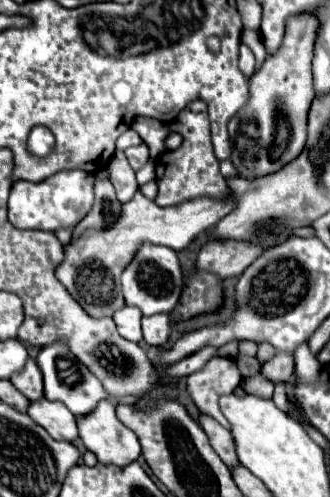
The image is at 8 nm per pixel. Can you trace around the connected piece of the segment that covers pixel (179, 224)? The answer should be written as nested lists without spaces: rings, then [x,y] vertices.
[[[137,190],[133,200],[123,204],[121,218],[111,228],[103,232],[89,230],[79,240],[69,242],[65,246],[65,260],[57,268],[57,278],[89,316],[111,318],[113,312],[125,306],[125,298],[121,292],[121,272],[127,268],[129,260],[133,260],[137,248],[143,242],[163,244],[173,250],[183,250],[201,232],[215,226],[217,220],[221,220],[221,216],[225,216],[231,210],[233,210],[233,202],[229,198],[223,200],[195,198],[175,208],[161,208],[153,200],[145,198],[141,190]]]

